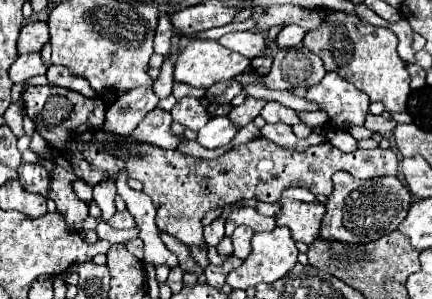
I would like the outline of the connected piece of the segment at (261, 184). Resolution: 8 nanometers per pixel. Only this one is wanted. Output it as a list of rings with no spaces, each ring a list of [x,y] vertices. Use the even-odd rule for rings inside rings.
[[[103,130],[81,134],[73,140],[73,146],[67,150],[65,158],[73,164],[75,174],[89,184],[103,180],[103,158],[109,160],[109,172],[125,168],[129,178],[143,182],[143,192],[153,200],[157,208],[157,226],[159,230],[179,238],[189,250],[191,258],[201,266],[209,266],[207,242],[203,238],[203,216],[209,210],[223,208],[229,202],[239,202],[247,198],[257,198],[263,202],[279,202],[281,192],[291,188],[295,182],[301,182],[303,188],[315,196],[331,196],[333,180],[331,176],[339,170],[353,174],[355,178],[381,178],[397,176],[399,156],[393,150],[355,150],[351,154],[341,152],[329,142],[319,146],[309,146],[305,152],[291,152],[275,142],[259,136],[247,144],[227,150],[215,160],[201,160],[193,156],[183,156],[177,150],[163,150],[151,144],[141,144],[131,138],[121,138],[107,134]]]

